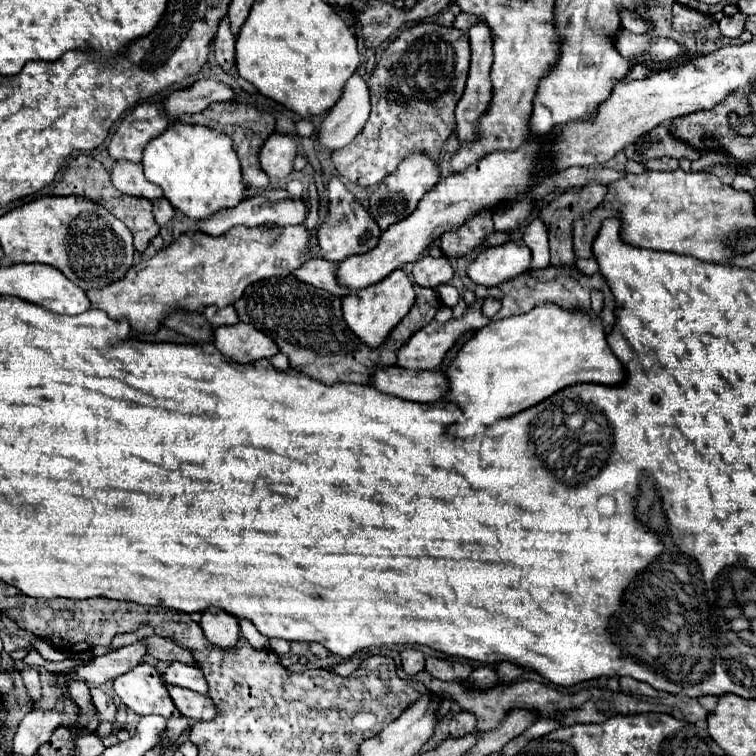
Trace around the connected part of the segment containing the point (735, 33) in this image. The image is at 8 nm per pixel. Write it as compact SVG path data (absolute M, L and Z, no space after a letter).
M735 14L735 16L731 16L731 18L721 18L719 20L719 28L721 28L721 34L725 36L725 38L739 38L741 36L741 32L745 30L745 20L747 20L747 16L745 14Z

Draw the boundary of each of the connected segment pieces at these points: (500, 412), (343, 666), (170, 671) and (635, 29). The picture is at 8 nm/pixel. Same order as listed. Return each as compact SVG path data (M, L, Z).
M553 304L535 306L527 314L509 316L505 320L491 322L471 334L471 338L461 346L447 372L449 388L445 392L445 400L457 404L461 408L461 420L447 426L449 436L469 436L481 426L489 426L497 418L513 416L545 398L555 394L557 390L575 384L575 382L597 382L597 384L619 384L623 380L623 366L619 358L611 352L605 330L599 320L589 320L583 314L567 312Z
M353 656L353 658L337 664L337 666L335 666L335 672L337 672L339 676L349 676L349 674L353 674L353 672L359 668L359 664L361 664L361 656Z
M171 662L163 674L165 684L179 686L179 688L189 688L199 694L207 694L207 682L199 666L187 666L181 662Z
M621 14L621 18L623 18L625 30L629 30L629 32L633 32L633 34L645 34L645 32L649 30L649 26L651 26L649 20L639 18L637 14Z

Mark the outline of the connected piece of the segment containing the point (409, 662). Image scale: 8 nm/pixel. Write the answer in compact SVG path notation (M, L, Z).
M407 648L401 652L401 666L407 674L417 674L423 670L425 666L425 656L421 650L413 650L413 648Z

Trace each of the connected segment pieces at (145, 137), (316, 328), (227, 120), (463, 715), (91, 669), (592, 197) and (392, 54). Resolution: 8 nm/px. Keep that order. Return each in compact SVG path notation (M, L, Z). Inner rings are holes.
M161 102L138 104L131 111L128 111L113 134L107 152L109 156L119 162L141 162L141 152L145 144L161 134L165 126L169 124L169 118L163 112Z
M295 276L255 282L243 292L243 296L233 306L241 322L253 324L257 330L267 334L283 354L289 356L289 368L299 370L323 384L333 384L333 382L369 384L373 370L379 366L395 364L397 362L395 352L409 340L409 336L415 330L429 324L435 318L437 310L441 308L441 300L433 288L423 288L415 284L415 292L417 292L415 306L377 348L369 348L359 336L355 336L347 328L339 296L307 286L299 282Z
M215 102L215 104L209 104L203 112L189 114L185 118L191 118L191 122L197 122L197 124L203 124L203 126L209 126L213 130L229 134L233 140L233 150L237 152L243 170L247 170L247 172L249 172L247 166L259 166L259 162L257 162L259 150L261 150L265 138L275 130L273 116L263 114L249 104L243 104L243 102Z
M465 710L453 714L453 718L451 718L451 722L449 722L449 732L451 732L453 738L471 734L473 730L475 730L475 714L465 712Z
M137 640L135 644L111 650L103 656L97 656L95 660L79 666L77 672L67 674L65 680L77 678L83 682L93 682L93 684L103 684L107 680L113 680L119 674L129 672L133 666L137 666L143 656L147 654L147 646L143 640Z
M587 182L581 188L571 188L567 192L563 192L559 198L555 198L547 206L543 206L541 218L543 218L545 224L551 226L549 250L551 250L551 264L553 266L573 266L575 264L577 258L575 258L575 252L573 252L573 222L577 218L583 218L583 214L589 214L589 210L593 210L595 206L599 206L599 202L603 200L605 194L607 194L605 184Z
M419 22L397 36L383 52L377 68L373 70L367 86L371 92L371 116L365 128L351 144L333 152L333 164L341 176L363 187L379 184L415 150L423 152L433 162L439 162L445 140L455 132L455 106L463 94L469 74L469 36L463 30L445 28L433 22Z

